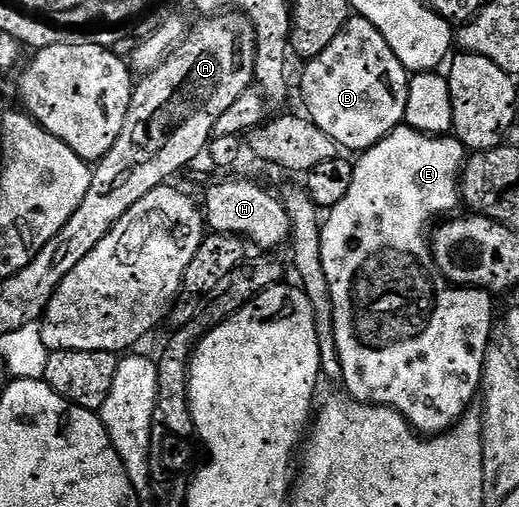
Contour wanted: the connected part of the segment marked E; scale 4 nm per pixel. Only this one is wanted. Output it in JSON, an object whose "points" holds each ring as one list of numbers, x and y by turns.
{"points":[[402,126,396,128,387,138,383,138,375,146,356,157,353,169,355,178,351,178,351,187,347,190,347,198,339,202,339,206,328,209,321,225,323,238,323,274,327,274,327,286,331,290,331,306,333,307,333,325,335,326,335,346,341,359,341,380,345,384,344,391,360,404,382,404,395,409,415,431,422,434,440,434,448,432,466,412,470,411,473,399,478,399,481,386,481,375,485,372,485,353,491,347,489,335,493,332,493,300,488,291,479,288,451,286,449,281,435,274,433,249,431,247,430,228,438,218,448,217,458,211,461,198,461,170,465,166,467,149,456,135,428,136,419,130]]}

